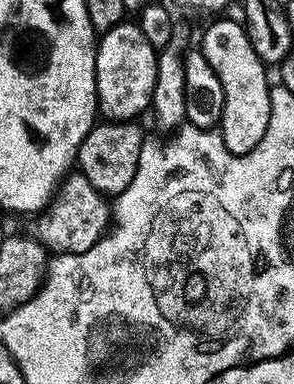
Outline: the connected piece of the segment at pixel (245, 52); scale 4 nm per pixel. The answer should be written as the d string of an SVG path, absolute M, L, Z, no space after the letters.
M237 21L214 22L205 31L198 49L204 54L206 63L214 67L218 83L222 83L224 102L222 119L218 126L219 135L224 140L225 149L230 150L234 157L241 157L243 153L254 151L254 147L262 143L262 135L266 135L266 127L270 123L273 86L268 85L269 70L258 51L254 51L247 28Z

